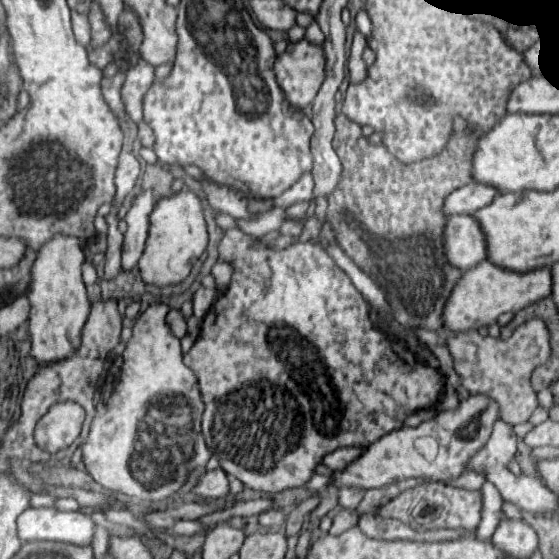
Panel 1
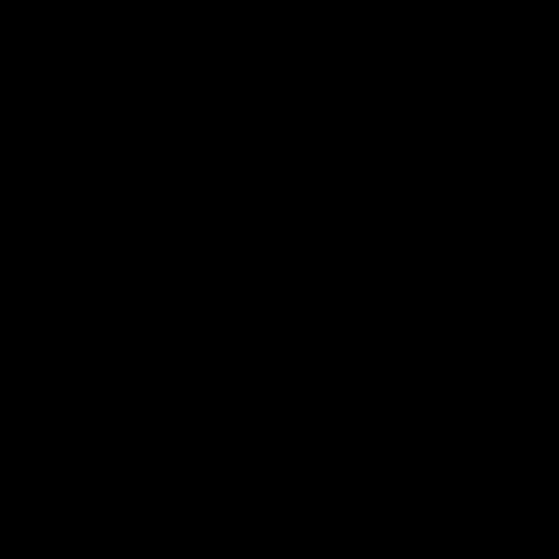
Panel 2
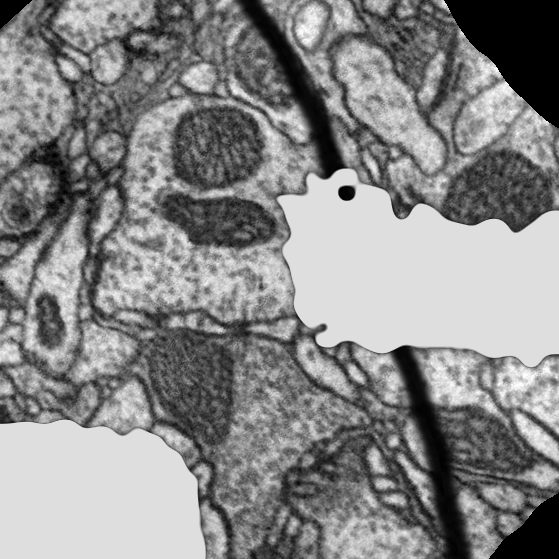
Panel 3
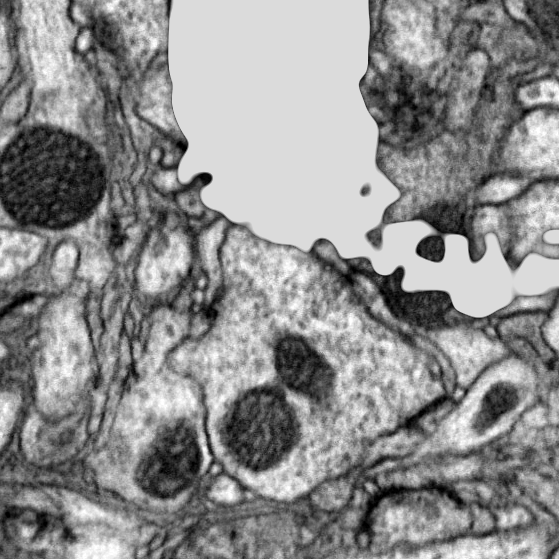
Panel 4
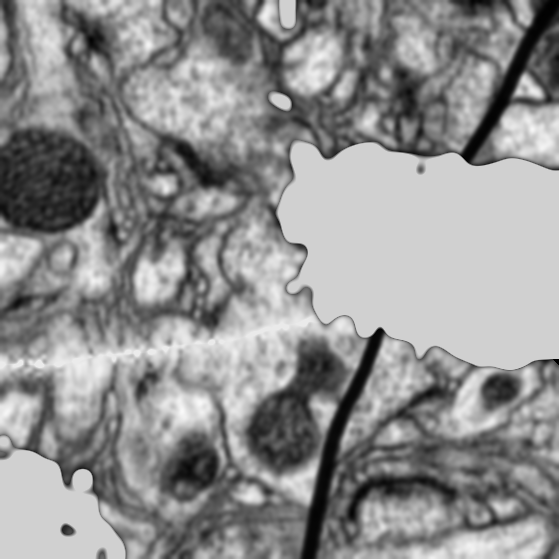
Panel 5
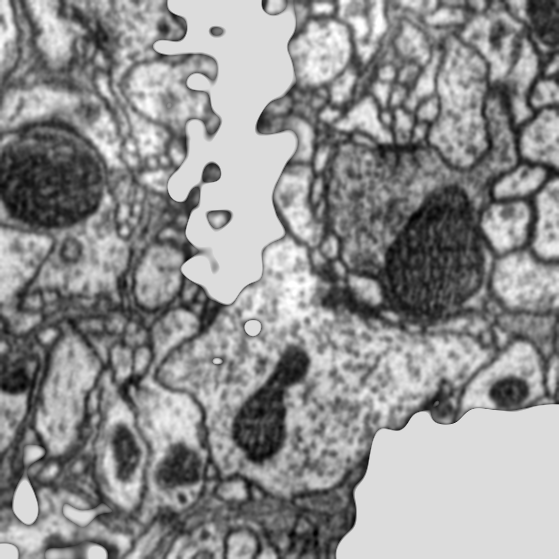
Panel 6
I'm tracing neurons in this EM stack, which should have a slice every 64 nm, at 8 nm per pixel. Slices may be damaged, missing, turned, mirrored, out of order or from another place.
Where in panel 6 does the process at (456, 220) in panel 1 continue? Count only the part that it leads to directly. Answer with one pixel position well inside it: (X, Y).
(506, 225)

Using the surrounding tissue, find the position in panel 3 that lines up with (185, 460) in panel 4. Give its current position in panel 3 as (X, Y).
(250, 73)

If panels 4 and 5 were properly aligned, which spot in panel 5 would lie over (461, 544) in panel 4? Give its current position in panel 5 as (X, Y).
(455, 536)

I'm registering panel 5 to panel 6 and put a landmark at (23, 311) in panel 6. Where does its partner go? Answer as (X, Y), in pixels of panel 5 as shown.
(19, 315)

